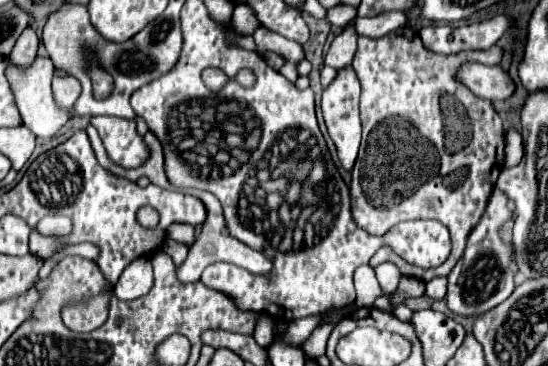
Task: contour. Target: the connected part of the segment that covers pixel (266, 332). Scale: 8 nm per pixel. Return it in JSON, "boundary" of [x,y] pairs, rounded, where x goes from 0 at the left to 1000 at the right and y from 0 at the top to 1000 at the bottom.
{"boundary":[[[474,863],[467,891],[464,891],[464,929],[471,934],[471,945],[489,951],[500,934],[500,885],[489,863]]]}

